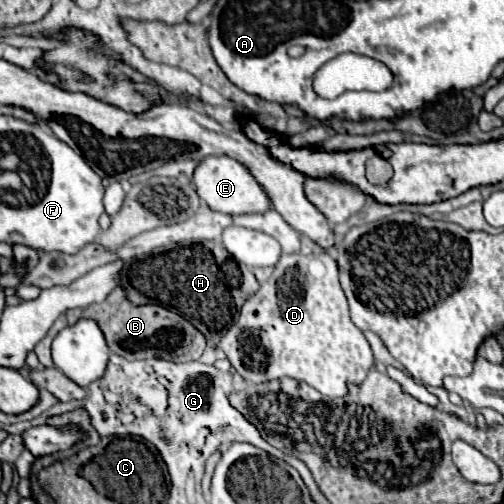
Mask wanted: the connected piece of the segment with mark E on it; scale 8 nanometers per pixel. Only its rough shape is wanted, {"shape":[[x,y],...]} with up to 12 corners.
{"shape":[[229,156],[199,162],[201,200],[225,214],[263,214],[263,186]]}

